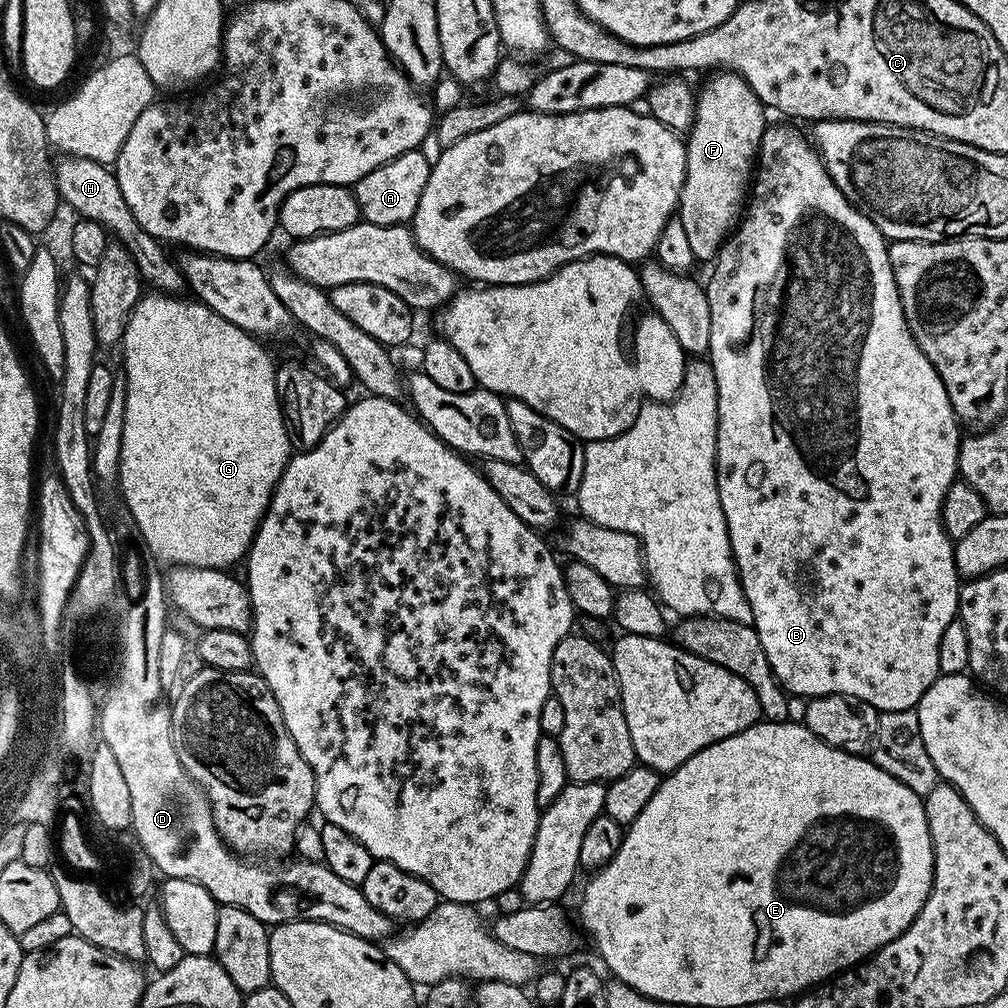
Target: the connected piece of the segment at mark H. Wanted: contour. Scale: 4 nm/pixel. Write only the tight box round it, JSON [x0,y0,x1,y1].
[55,155,185,294]

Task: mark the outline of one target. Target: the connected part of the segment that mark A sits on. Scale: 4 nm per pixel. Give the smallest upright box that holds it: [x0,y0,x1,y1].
[354,150,432,226]

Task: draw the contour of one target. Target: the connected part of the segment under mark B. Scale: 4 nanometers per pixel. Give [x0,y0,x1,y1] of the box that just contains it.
[706,122,962,714]

